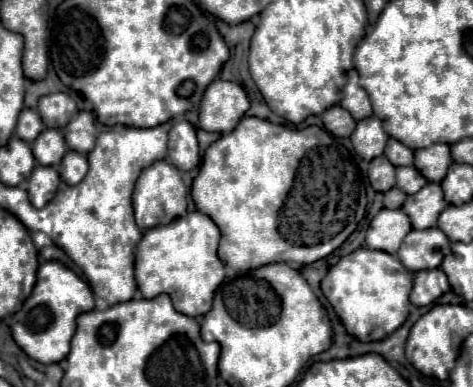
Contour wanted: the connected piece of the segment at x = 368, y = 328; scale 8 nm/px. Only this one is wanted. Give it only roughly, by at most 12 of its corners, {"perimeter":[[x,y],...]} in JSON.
{"perimeter":[[360,247],[322,279],[346,331],[380,341],[406,321],[412,275]]}

